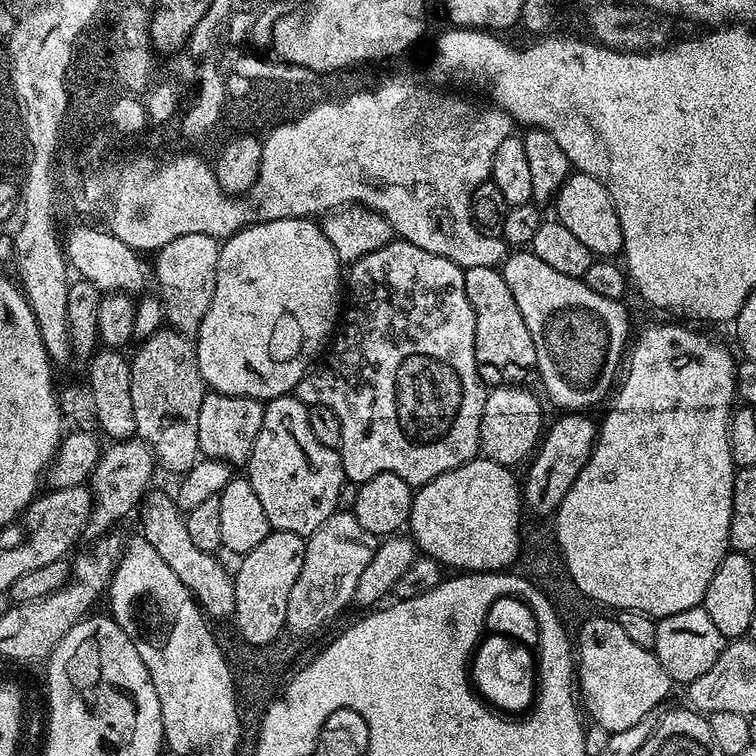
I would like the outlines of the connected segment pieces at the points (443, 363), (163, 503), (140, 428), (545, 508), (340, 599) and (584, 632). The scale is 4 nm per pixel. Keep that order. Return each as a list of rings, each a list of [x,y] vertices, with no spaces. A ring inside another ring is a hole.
[[[399,238],[389,240],[386,246],[366,254],[360,260],[351,261],[349,268],[352,269],[349,272],[347,269],[346,272],[346,307],[342,312],[342,323],[319,363],[309,368],[308,373],[296,384],[294,395],[303,404],[330,406],[334,414],[338,414],[338,422],[342,422],[342,442],[338,451],[344,467],[345,481],[359,486],[374,478],[374,474],[389,472],[398,474],[398,478],[413,486],[429,484],[431,480],[438,478],[438,474],[446,474],[466,462],[477,459],[480,452],[482,406],[486,402],[488,392],[486,387],[484,388],[483,378],[480,377],[481,365],[476,363],[476,319],[474,306],[470,306],[470,298],[466,294],[464,269],[450,262],[450,258],[442,258],[442,254],[430,254],[430,250],[422,250],[422,246],[414,246]]]
[[[149,491],[146,496],[146,503],[143,505],[144,513],[141,514],[140,520],[144,523],[142,534],[154,550],[158,550],[158,555],[182,578],[182,582],[190,589],[192,595],[196,597],[197,604],[209,617],[228,616],[231,617],[236,611],[234,602],[234,586],[232,585],[233,577],[226,569],[220,565],[220,556],[198,550],[194,546],[194,541],[190,538],[190,530],[186,530],[184,521],[185,513],[181,512],[175,499],[164,492]],[[148,500],[148,505],[147,504]],[[145,507],[145,508],[144,508]],[[212,615],[212,616],[211,616]]]
[[[165,326],[150,338],[139,341],[137,348],[140,349],[130,356],[130,399],[134,402],[136,436],[152,449],[152,455],[156,457],[157,465],[161,469],[187,474],[201,459],[198,446],[198,414],[202,410],[202,398],[206,394],[202,370],[198,370],[196,345],[189,337]]]
[[[568,410],[556,421],[547,425],[542,439],[527,465],[528,477],[522,480],[522,504],[536,516],[551,517],[560,507],[562,498],[574,486],[578,474],[586,466],[590,454],[596,448],[597,421],[591,420],[584,410]]]
[[[337,510],[332,513],[318,530],[307,537],[302,558],[302,570],[298,574],[298,582],[290,590],[290,602],[286,602],[286,628],[289,632],[315,633],[315,628],[332,620],[347,604],[353,603],[352,595],[358,590],[358,578],[362,578],[366,566],[370,566],[370,558],[378,543],[377,537],[362,530],[362,522],[358,522],[355,514],[348,510]]]
[[[593,615],[579,628],[578,636],[578,692],[583,707],[585,704],[592,715],[591,723],[602,726],[610,734],[630,730],[642,718],[653,715],[674,688],[655,651],[637,646],[615,618],[607,620]]]

